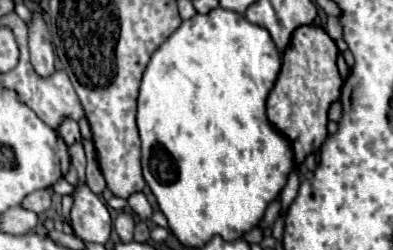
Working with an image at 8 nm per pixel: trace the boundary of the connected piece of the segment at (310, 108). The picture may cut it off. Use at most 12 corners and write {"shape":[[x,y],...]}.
{"shape":[[298,28],[268,94],[268,122],[304,164],[340,98],[338,48]]}

